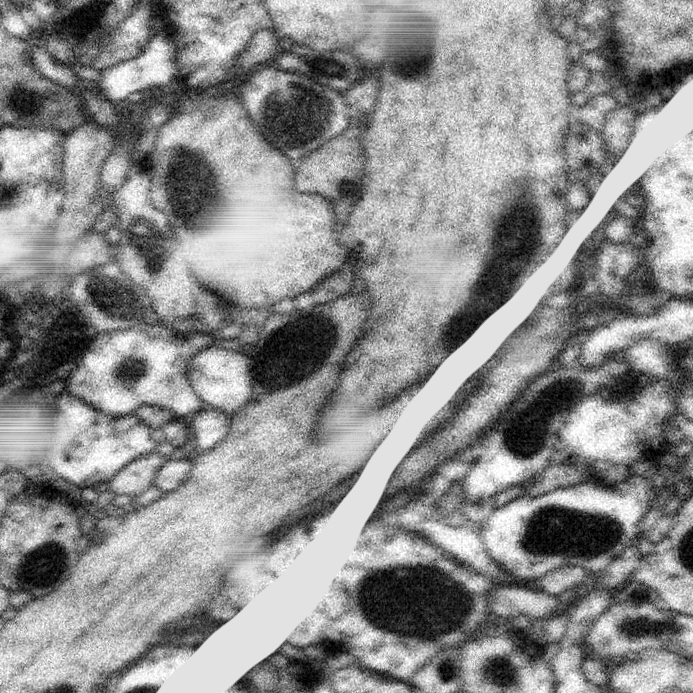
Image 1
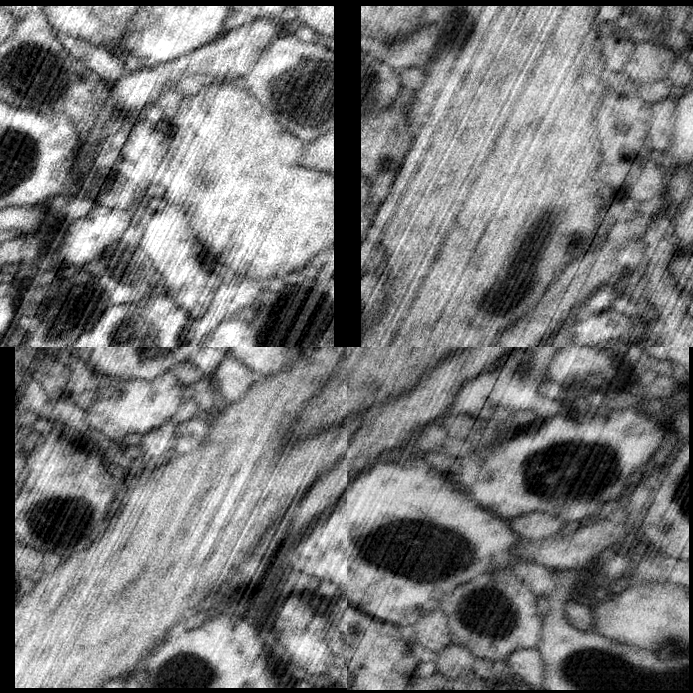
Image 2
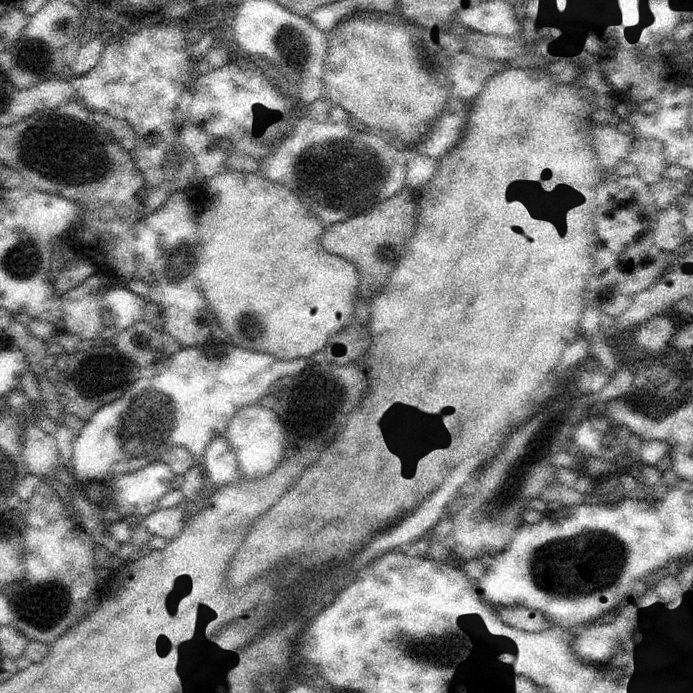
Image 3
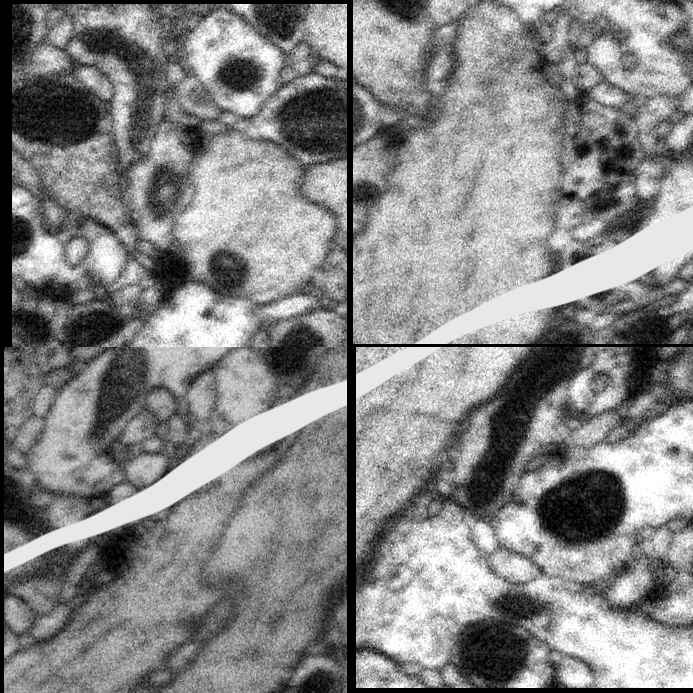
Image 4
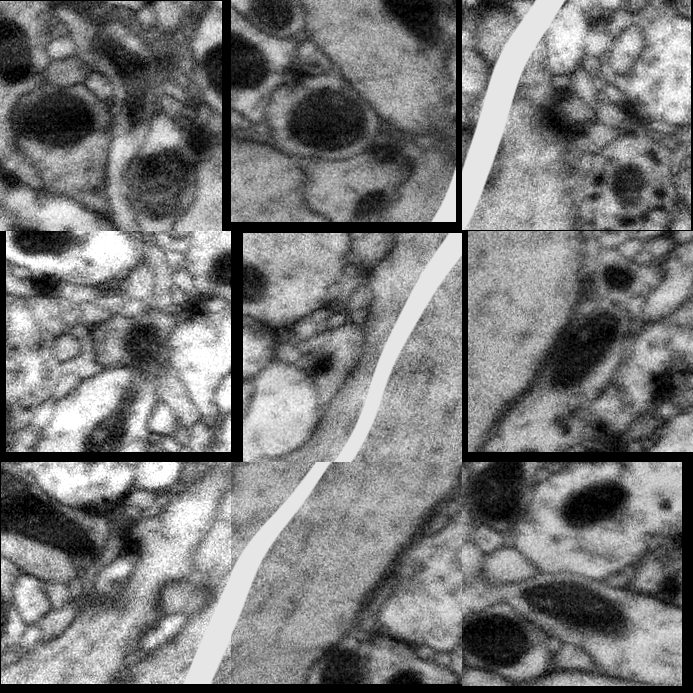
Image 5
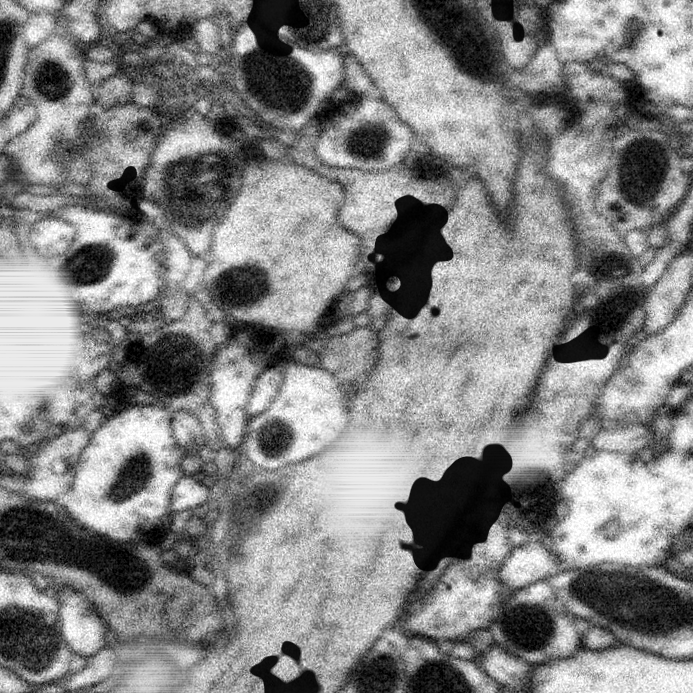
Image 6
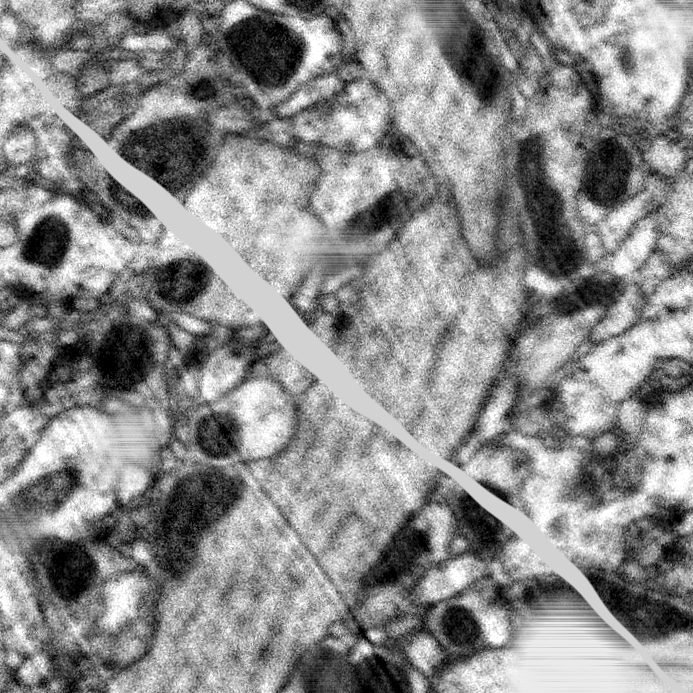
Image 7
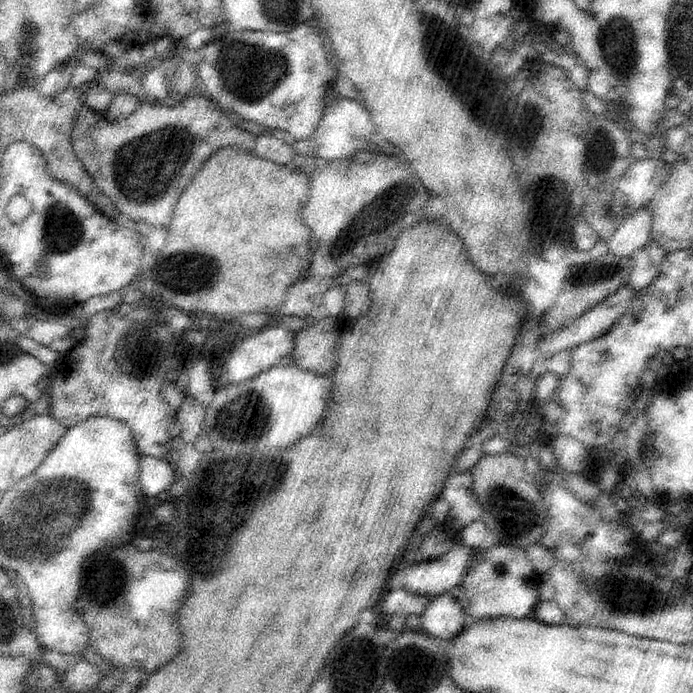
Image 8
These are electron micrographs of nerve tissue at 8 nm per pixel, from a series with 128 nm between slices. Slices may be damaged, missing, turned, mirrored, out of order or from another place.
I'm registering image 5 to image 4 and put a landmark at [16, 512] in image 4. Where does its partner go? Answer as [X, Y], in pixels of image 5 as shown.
[26, 508]

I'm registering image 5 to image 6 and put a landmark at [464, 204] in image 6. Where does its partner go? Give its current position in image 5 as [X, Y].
[428, 193]

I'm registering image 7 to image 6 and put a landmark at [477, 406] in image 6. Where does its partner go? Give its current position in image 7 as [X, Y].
[431, 402]

